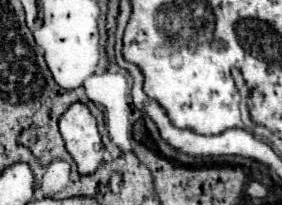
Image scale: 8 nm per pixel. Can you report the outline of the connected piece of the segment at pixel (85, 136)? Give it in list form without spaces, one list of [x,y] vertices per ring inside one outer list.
[[[72,104],[60,118],[60,132],[66,150],[78,164],[80,174],[92,174],[104,156],[104,144],[98,132],[98,122],[86,104]]]

